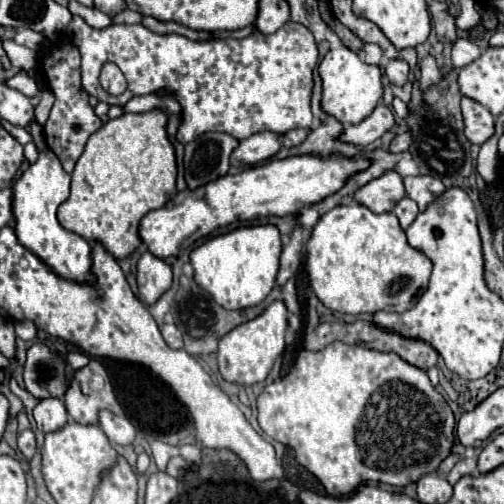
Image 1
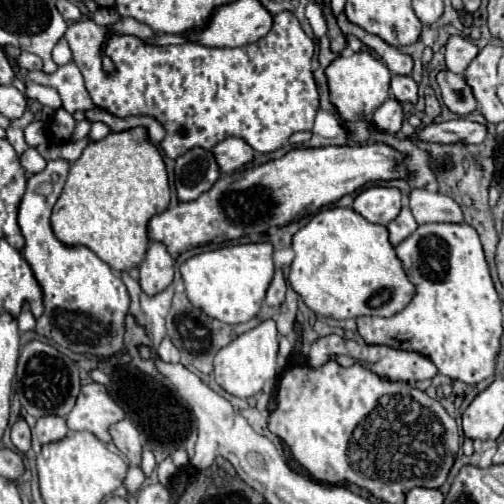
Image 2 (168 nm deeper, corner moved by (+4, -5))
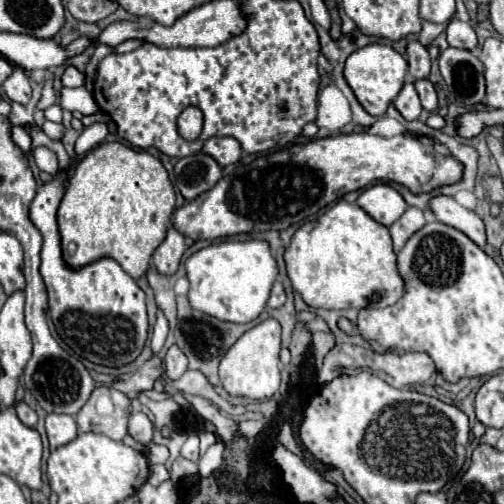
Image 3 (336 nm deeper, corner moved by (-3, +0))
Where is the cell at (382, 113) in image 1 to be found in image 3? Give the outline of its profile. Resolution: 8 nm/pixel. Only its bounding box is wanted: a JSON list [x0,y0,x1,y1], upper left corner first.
[394,79,422,121]

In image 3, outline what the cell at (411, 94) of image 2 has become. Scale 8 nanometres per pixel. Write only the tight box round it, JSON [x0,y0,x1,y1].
[414,79,438,111]

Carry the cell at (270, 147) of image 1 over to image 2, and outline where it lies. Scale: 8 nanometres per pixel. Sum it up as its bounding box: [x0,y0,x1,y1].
[211,140,253,172]

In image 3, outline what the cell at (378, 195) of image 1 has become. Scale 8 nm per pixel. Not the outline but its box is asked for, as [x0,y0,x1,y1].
[358,183,406,227]

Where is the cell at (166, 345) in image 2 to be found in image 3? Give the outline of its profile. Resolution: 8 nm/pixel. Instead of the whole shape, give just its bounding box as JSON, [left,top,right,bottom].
[164,345,188,379]

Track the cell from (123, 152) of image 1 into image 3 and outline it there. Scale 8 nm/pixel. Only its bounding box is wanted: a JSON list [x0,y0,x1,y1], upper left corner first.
[58,141,176,279]

